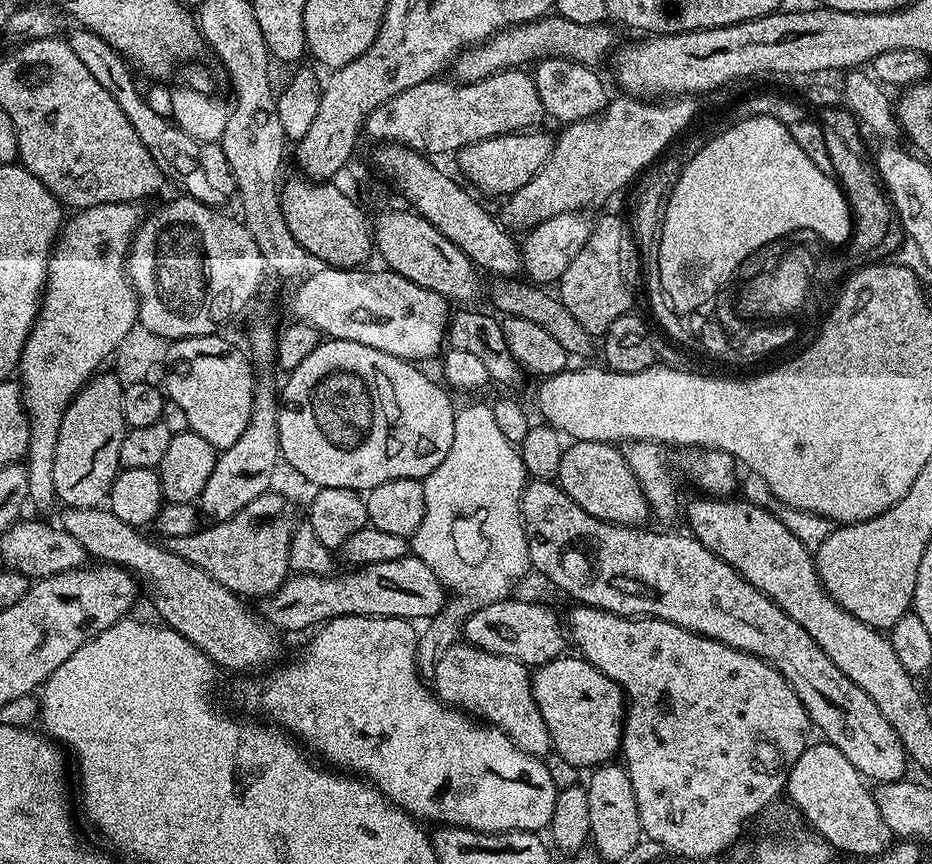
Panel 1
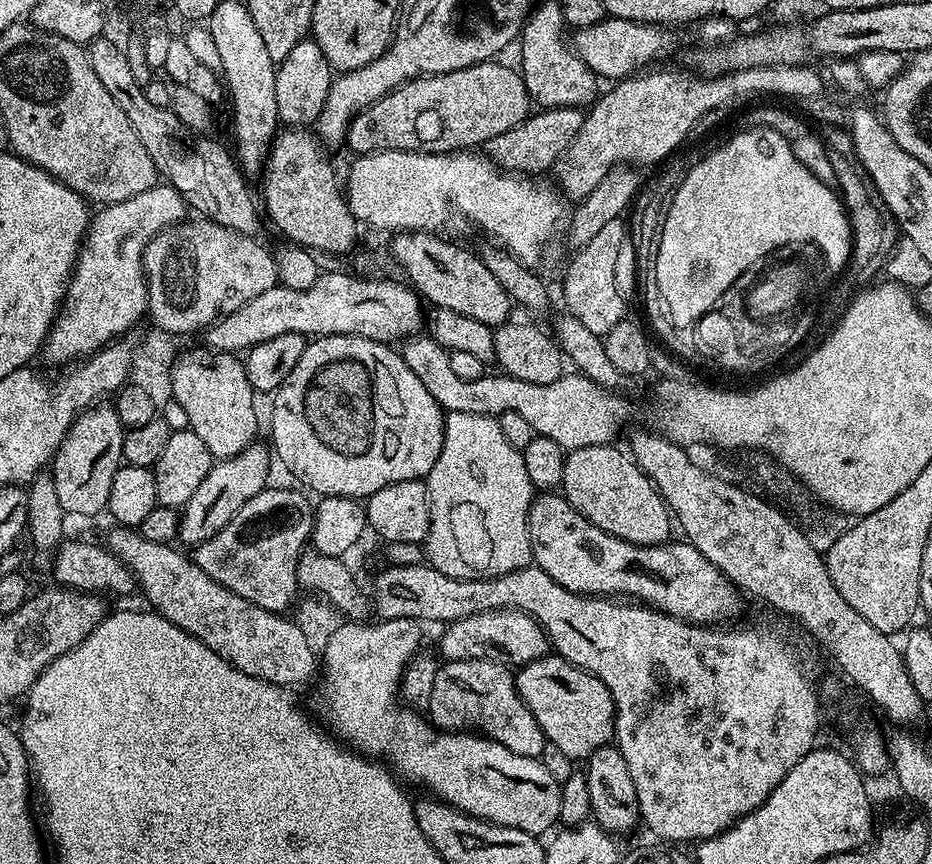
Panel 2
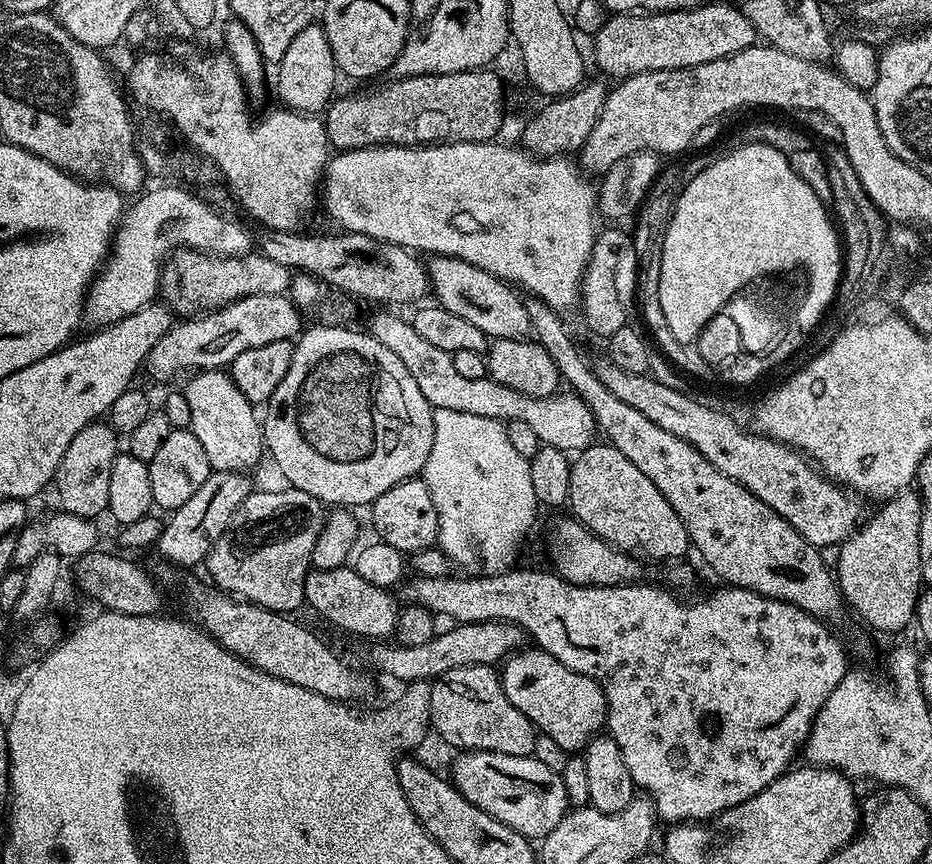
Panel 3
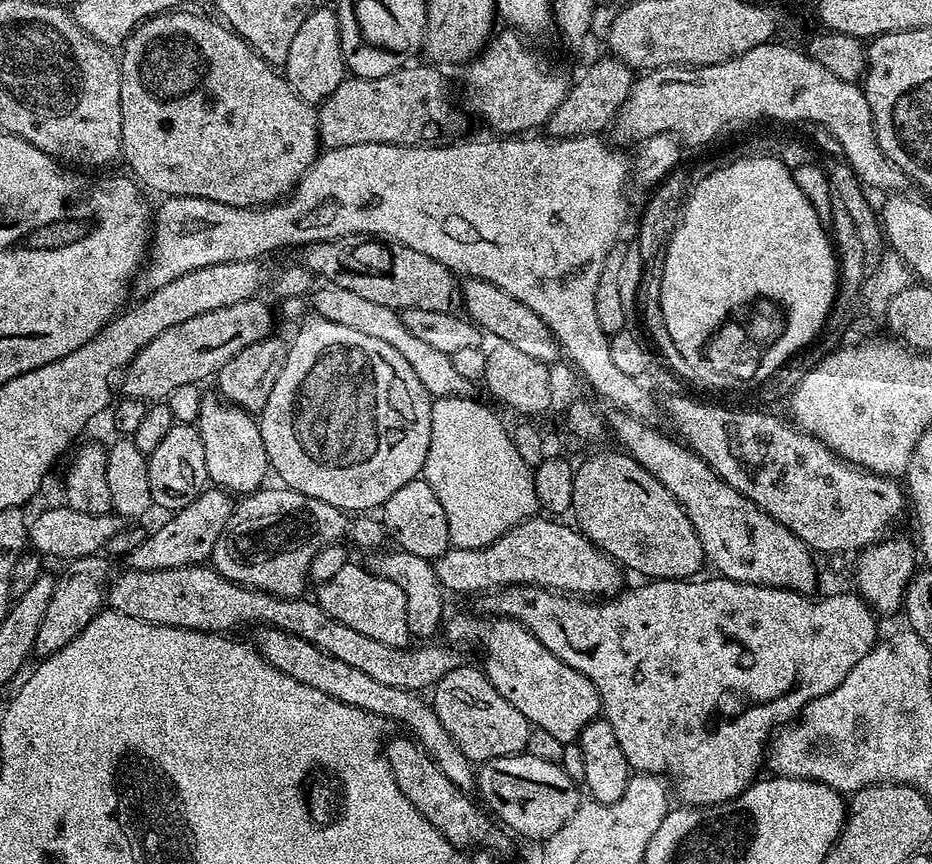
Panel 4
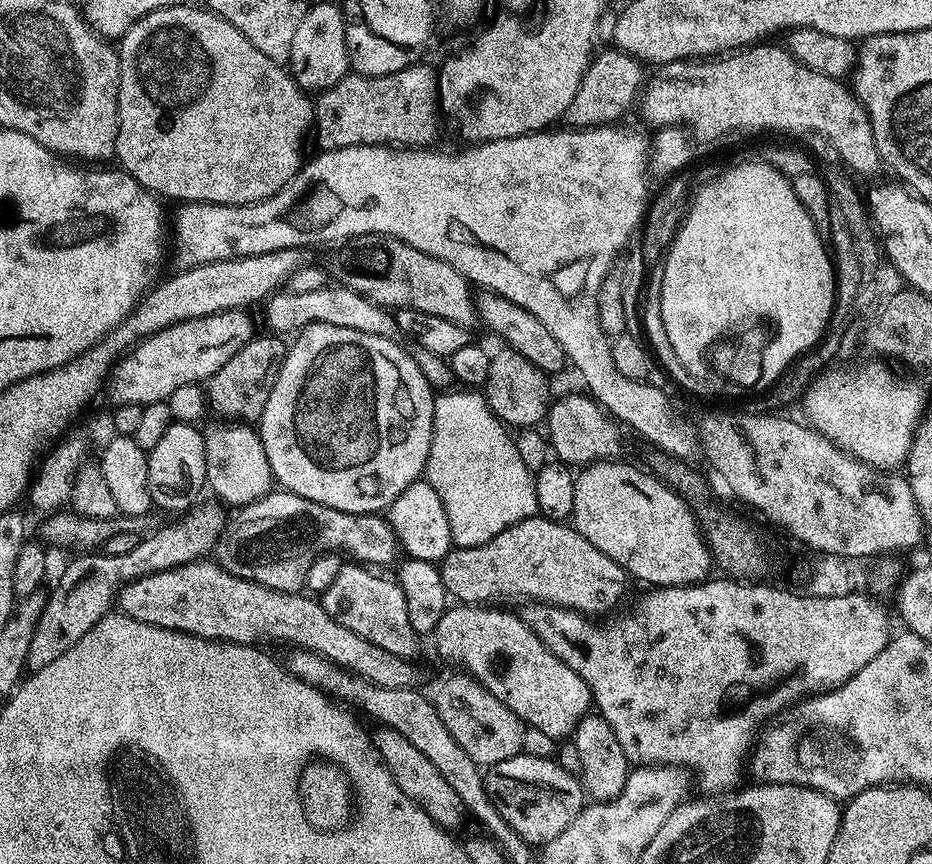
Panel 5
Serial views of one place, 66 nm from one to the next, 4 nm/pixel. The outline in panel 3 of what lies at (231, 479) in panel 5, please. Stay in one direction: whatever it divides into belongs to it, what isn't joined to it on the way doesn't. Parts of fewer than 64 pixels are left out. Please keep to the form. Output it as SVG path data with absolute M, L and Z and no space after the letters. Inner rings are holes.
M201 370L191 377L188 385L182 388L186 402L190 402L191 431L198 442L202 442L202 450L206 450L206 458L210 462L213 472L230 471L247 473L260 459L265 459L266 445L264 442L264 429L257 409L238 390L231 375L224 370Z

